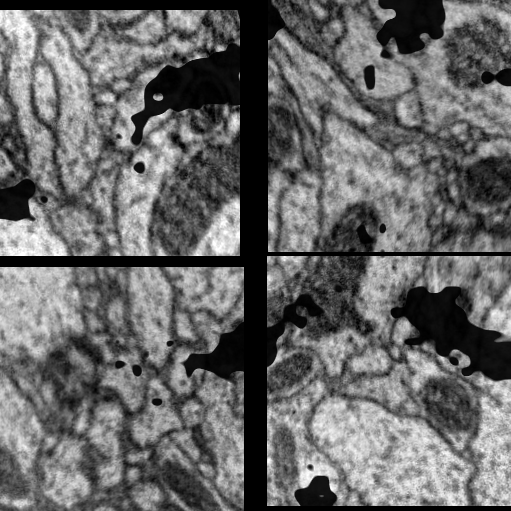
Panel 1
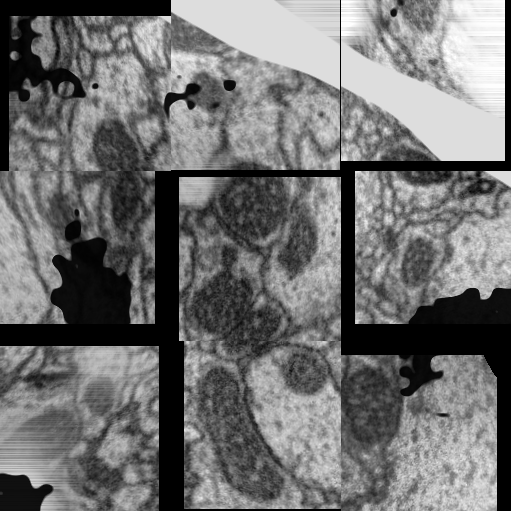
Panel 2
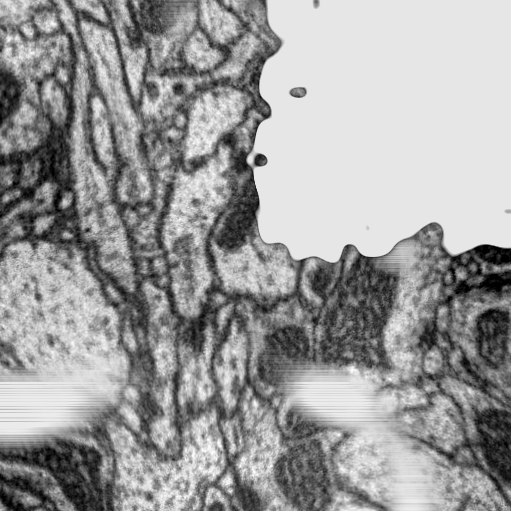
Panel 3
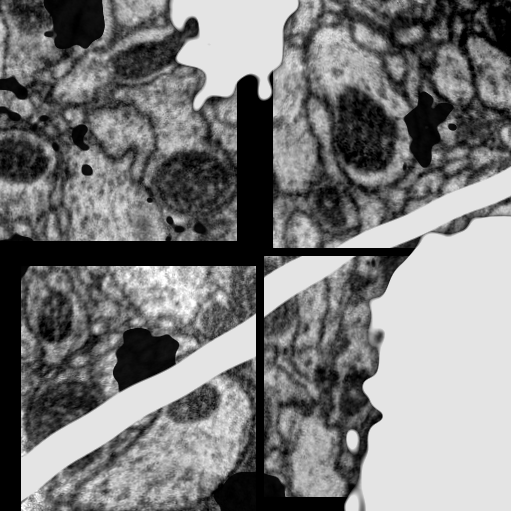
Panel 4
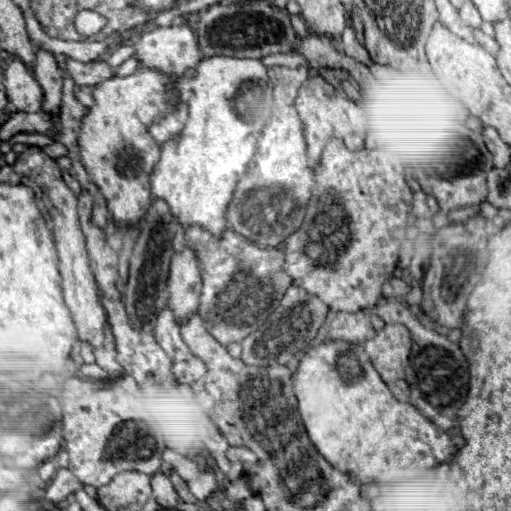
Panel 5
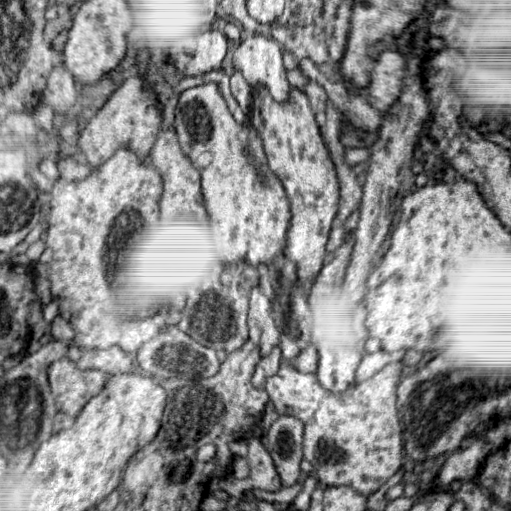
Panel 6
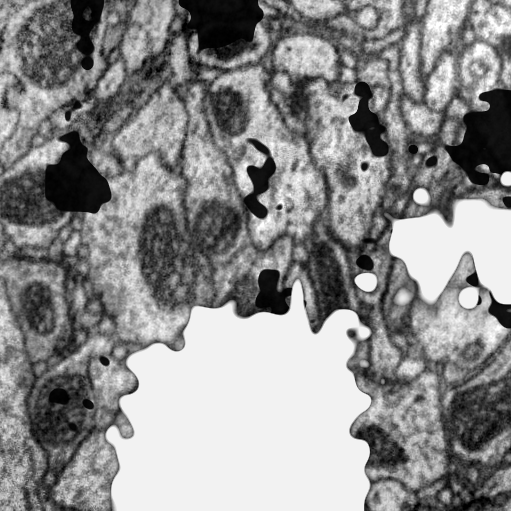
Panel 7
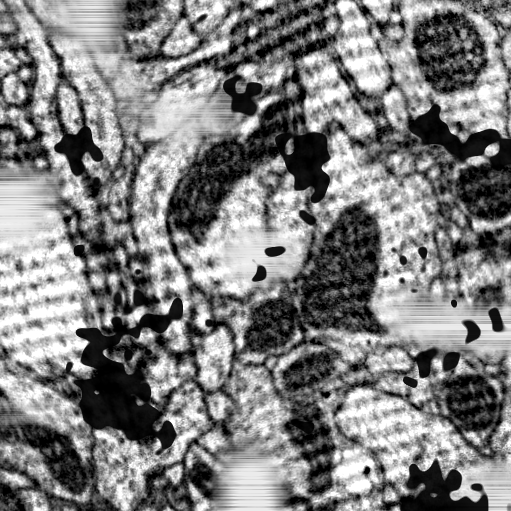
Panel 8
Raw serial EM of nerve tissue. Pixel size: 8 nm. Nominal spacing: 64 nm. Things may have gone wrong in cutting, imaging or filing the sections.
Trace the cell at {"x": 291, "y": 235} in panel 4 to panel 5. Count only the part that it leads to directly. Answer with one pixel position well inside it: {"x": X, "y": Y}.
{"x": 184, "y": 285}

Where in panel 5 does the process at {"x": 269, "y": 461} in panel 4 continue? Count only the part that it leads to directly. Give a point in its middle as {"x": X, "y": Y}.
{"x": 236, "y": 454}

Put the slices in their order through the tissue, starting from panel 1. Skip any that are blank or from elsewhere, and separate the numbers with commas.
1, 8, 3, 6, 7, 5, 2, 4

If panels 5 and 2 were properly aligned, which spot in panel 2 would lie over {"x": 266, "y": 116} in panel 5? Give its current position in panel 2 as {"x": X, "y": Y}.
{"x": 229, "y": 106}

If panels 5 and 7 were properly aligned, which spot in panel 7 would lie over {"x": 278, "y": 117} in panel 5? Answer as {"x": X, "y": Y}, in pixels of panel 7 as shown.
{"x": 202, "y": 130}

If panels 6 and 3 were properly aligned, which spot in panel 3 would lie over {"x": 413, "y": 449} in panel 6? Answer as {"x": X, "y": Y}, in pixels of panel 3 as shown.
{"x": 98, "y": 509}

